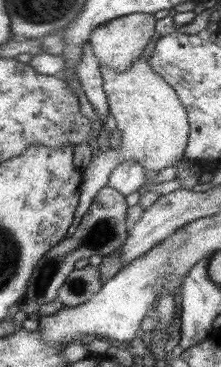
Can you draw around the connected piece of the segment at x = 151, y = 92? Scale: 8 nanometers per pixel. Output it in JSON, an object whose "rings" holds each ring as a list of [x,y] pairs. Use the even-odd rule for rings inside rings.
{"rings":[[[150,40],[142,55],[123,72],[108,66],[100,67],[103,75],[103,90],[106,92],[110,107],[109,112],[117,121],[117,129],[122,131],[122,146],[118,151],[110,147],[107,152],[100,152],[83,172],[79,203],[74,211],[74,223],[69,227],[66,238],[74,235],[82,221],[82,216],[88,212],[96,195],[107,186],[112,171],[120,163],[136,161],[142,169],[146,169],[152,175],[184,160],[183,153],[189,138],[187,109],[182,105],[176,90],[149,64],[156,44],[157,42]]]}

